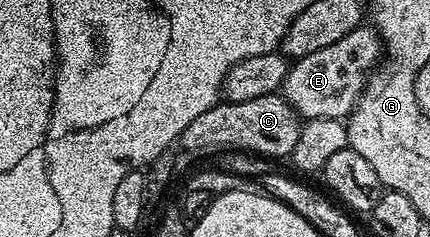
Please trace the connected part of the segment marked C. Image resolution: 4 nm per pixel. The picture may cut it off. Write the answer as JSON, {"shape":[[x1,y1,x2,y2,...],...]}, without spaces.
{"shape":[[281,93,267,97,255,97,255,101,231,103,219,101,207,113,202,113,183,129,180,146,189,151,201,151,204,147,232,149,262,156,269,161,292,156,299,141,303,119]]}

